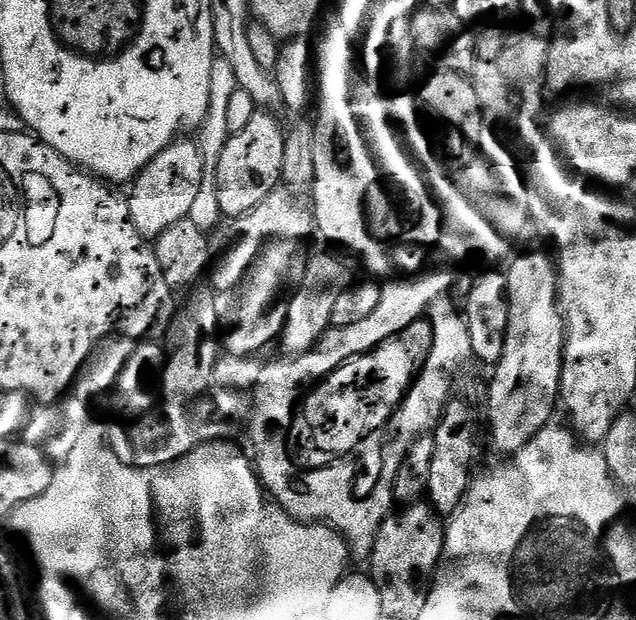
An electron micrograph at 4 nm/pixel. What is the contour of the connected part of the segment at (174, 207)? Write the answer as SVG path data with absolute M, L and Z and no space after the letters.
M177 138L171 144L167 144L137 174L136 179L131 181L130 189L132 188L132 192L127 193L128 205L130 206L130 222L134 226L134 230L138 230L138 234L149 242L155 241L156 237L162 234L162 230L166 230L166 226L189 219L194 202L200 199L202 195L202 189L200 189L200 183L204 180L204 162L200 158L202 148L197 141L196 145L194 141L184 139L188 138Z

